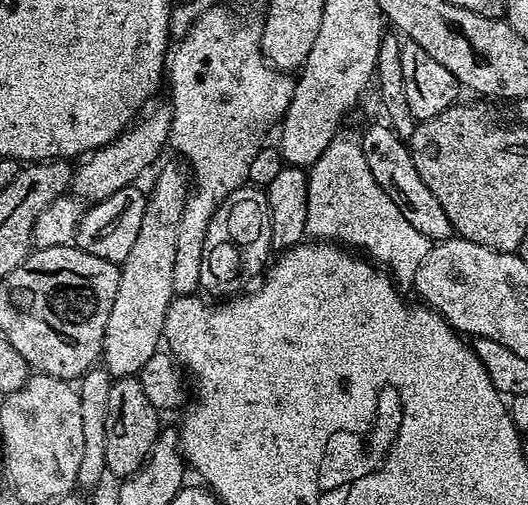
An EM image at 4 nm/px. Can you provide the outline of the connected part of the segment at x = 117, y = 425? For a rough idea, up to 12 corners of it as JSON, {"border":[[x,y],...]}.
{"border":[[137,375],[115,379],[106,467],[131,476],[150,457],[160,410]]}

